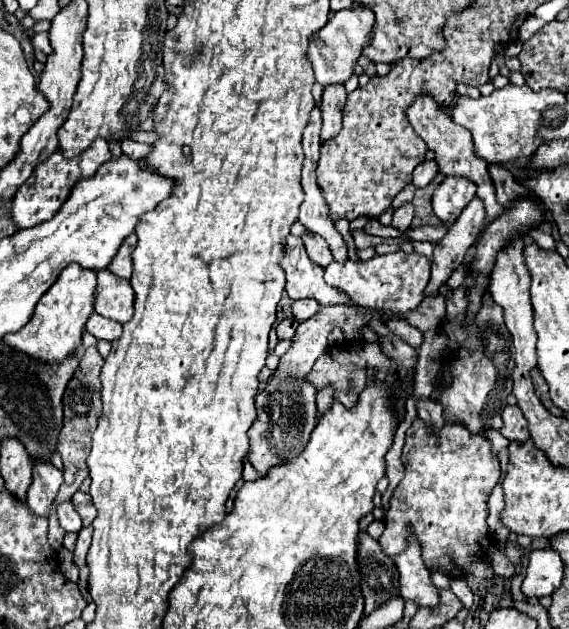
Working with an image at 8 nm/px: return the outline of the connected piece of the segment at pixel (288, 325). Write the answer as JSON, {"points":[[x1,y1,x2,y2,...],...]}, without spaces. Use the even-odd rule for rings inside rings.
{"points":[[288,317,288,319,282,319,276,327,276,335,278,339,292,339,294,333,296,333,296,327,298,327,298,321,294,317]]}

